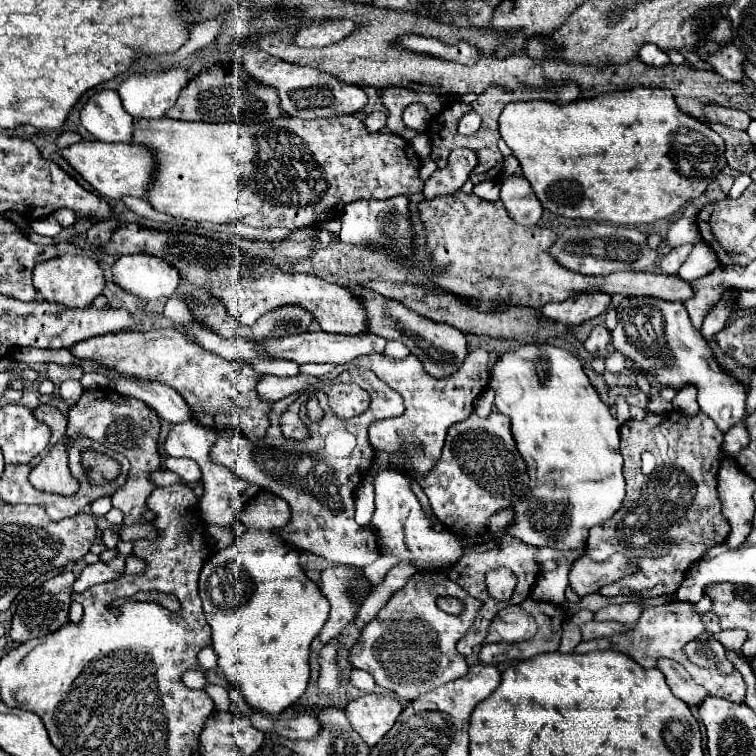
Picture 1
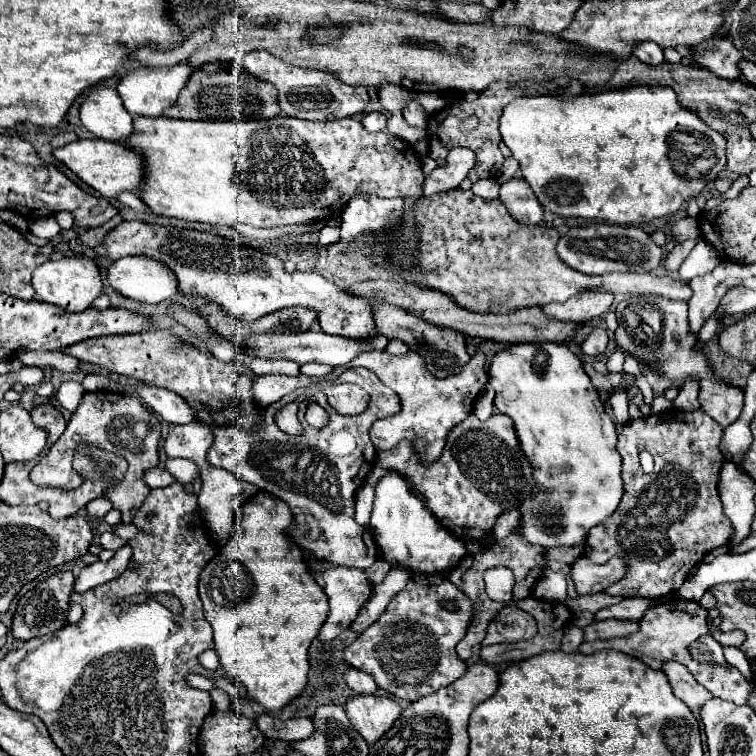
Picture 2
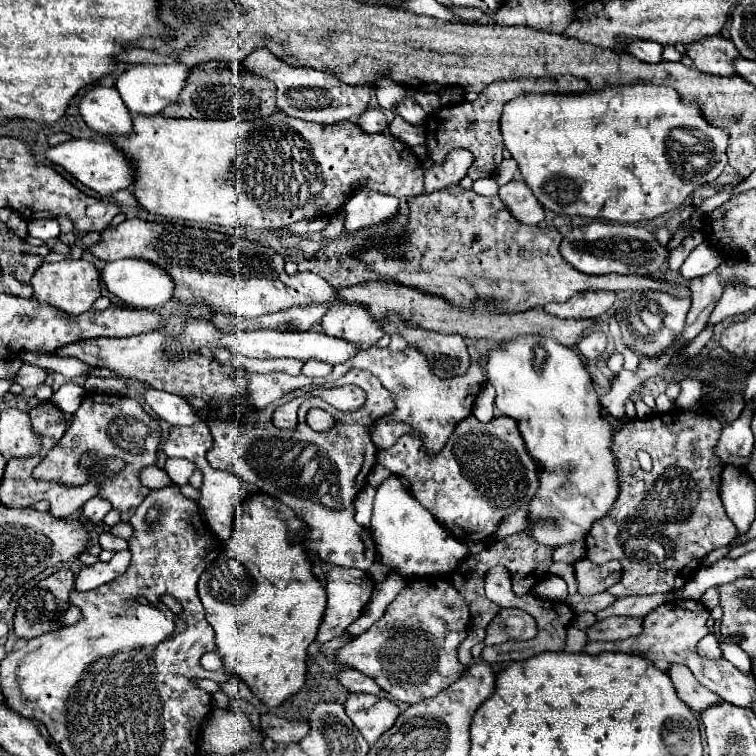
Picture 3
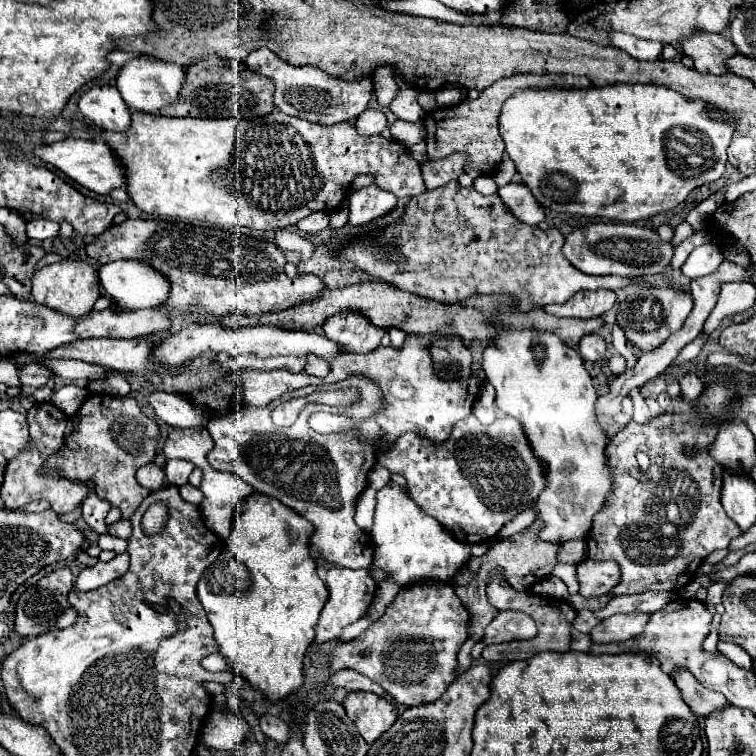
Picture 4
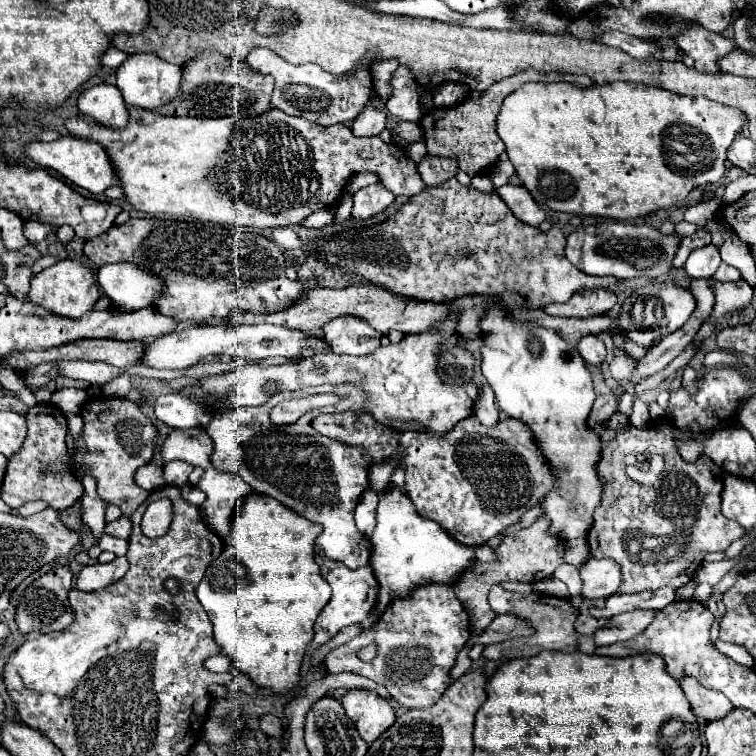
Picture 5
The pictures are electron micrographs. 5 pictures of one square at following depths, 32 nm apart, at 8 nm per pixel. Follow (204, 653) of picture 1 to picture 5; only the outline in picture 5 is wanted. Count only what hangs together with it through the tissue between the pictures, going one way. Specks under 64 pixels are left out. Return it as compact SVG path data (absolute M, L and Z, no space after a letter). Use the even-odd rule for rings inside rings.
M222 654L210 656L210 660L206 660L206 668L208 668L210 672L232 672L232 674L236 674L232 662L230 662L226 656L222 656Z

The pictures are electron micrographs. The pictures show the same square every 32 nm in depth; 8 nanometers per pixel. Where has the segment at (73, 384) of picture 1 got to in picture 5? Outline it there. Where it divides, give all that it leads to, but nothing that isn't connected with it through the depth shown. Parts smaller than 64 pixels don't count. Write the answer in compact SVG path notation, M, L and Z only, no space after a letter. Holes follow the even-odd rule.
M60 388L52 392L52 404L66 414L78 414L86 400L88 400L88 392L78 388Z

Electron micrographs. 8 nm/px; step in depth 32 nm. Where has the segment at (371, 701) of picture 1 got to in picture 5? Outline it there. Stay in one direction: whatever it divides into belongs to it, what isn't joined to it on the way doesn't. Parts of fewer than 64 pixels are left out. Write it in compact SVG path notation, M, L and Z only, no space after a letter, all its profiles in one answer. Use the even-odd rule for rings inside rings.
M348 690L342 698L342 706L368 744L372 744L396 720L392 704L370 690Z

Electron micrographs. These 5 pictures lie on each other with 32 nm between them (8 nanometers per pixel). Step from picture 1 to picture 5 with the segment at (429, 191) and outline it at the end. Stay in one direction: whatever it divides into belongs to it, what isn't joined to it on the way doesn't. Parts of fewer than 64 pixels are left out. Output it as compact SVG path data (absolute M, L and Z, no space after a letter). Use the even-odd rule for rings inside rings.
M426 156L418 164L420 176L428 188L434 188L436 184L444 184L444 180L450 180L458 174L458 160L456 158L434 158Z

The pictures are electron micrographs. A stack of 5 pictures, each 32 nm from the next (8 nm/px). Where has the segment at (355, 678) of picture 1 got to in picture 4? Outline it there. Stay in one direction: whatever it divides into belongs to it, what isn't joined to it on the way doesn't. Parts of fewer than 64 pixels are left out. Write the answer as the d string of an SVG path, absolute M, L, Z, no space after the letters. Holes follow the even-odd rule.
M340 670L336 672L330 682L334 682L336 686L342 686L346 688L348 692L374 692L378 696L384 696L386 694L385 690L379 684L374 684L370 678L358 674L358 672L352 672L352 670Z

